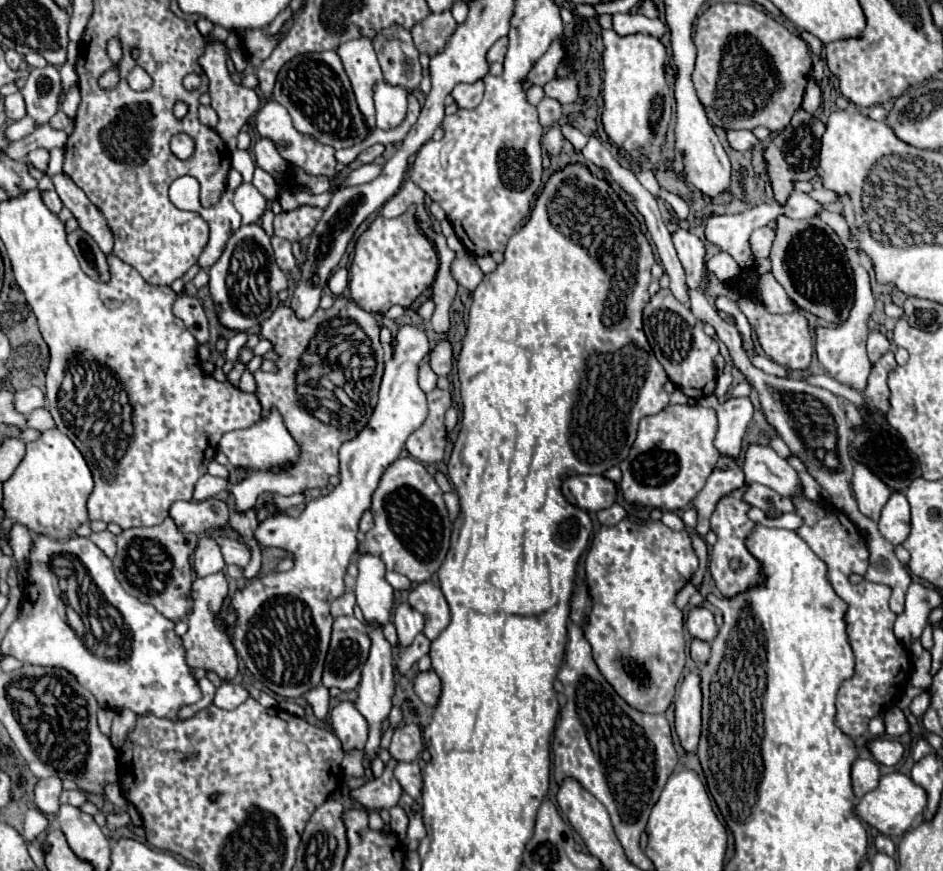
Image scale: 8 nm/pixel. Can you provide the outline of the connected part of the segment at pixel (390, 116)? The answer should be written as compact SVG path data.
M386 81L374 87L374 101L376 101L376 127L378 129L394 129L406 117L406 95L404 87L394 87Z

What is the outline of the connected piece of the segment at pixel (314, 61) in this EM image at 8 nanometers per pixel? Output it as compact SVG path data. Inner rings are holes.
M336 51L298 55L290 59L276 77L272 99L288 109L298 131L314 135L320 143L342 149L362 141L368 135L352 93L352 85Z

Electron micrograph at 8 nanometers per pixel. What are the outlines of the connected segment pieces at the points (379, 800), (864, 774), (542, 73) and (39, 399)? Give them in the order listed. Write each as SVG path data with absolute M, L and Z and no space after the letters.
M394 759L390 761L390 765L386 767L386 771L382 773L380 779L374 779L366 785L362 785L360 789L350 791L352 797L366 809L382 809L382 807L394 807L400 801L400 783L394 779L392 775L394 769Z
M858 759L852 767L852 787L856 799L862 799L880 781L880 765L872 759Z
M552 43L552 47L534 63L534 67L530 69L530 73L524 81L544 87L548 81L554 79L556 67L560 61L562 61L562 47L558 47L558 43Z
M30 387L30 389L24 389L24 391L16 391L14 405L16 405L16 411L20 411L24 415L30 415L34 409L46 405L44 391L38 389L38 387Z

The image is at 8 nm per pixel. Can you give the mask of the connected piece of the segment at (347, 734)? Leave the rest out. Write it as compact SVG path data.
M340 701L330 711L330 721L344 749L362 749L368 739L368 721L360 715L352 701Z

